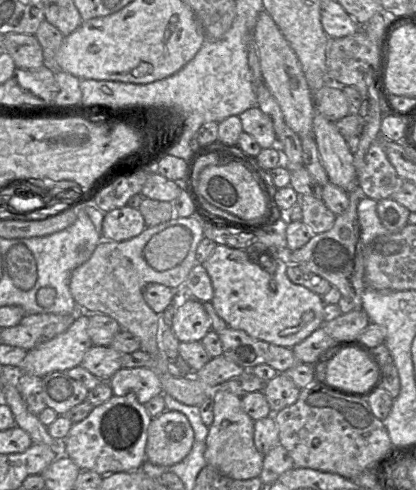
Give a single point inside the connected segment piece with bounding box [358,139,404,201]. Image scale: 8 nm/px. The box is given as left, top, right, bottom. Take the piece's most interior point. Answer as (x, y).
(378, 180)

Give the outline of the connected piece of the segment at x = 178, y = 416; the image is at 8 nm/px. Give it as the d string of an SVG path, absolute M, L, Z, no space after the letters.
M165 410L151 419L145 447L147 461L159 466L181 462L191 451L194 431L179 411Z

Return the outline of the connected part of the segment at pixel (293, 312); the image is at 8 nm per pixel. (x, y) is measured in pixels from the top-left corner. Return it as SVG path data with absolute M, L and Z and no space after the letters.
M217 244L208 259L202 264L213 287L211 304L228 327L242 330L251 337L277 346L292 348L307 338L324 323L322 296L304 286L292 283L286 275L288 262L284 252L263 252L253 261L242 249Z

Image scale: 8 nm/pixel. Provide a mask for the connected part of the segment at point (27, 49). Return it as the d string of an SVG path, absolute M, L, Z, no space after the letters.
M8 33L4 38L6 53L13 58L16 68L32 70L44 65L43 50L35 35Z

